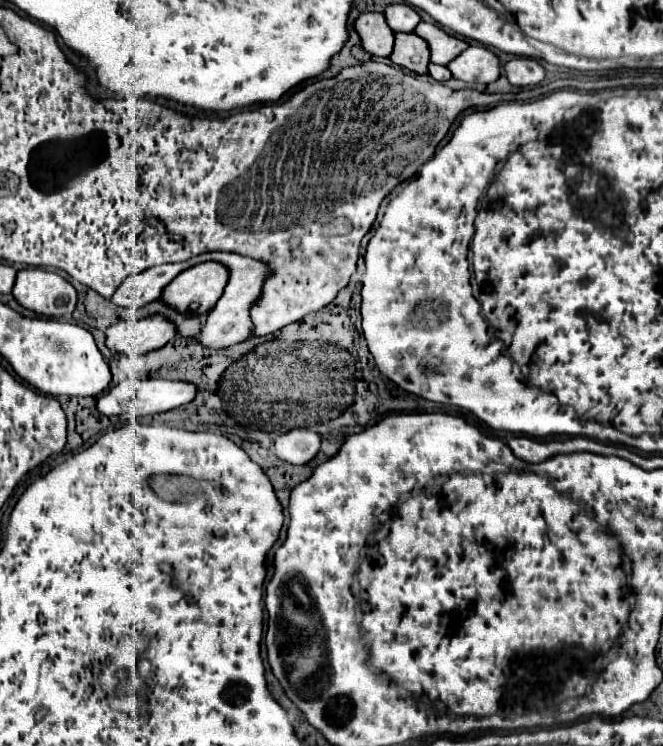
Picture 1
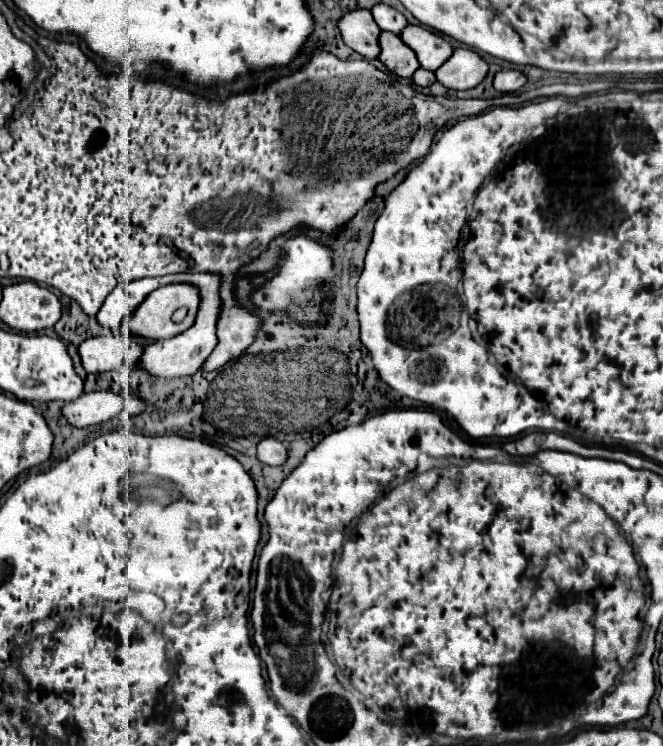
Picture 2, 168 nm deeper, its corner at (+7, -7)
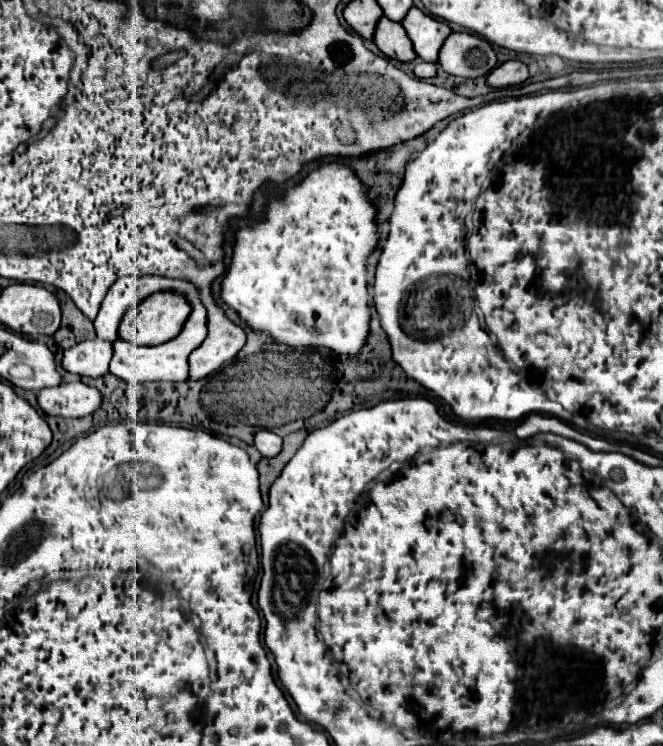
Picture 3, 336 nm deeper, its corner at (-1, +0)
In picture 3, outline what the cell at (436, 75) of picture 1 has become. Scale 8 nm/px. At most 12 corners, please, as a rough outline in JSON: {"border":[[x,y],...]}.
{"border":[[418,62],[414,74],[418,78],[432,78],[436,64]]}

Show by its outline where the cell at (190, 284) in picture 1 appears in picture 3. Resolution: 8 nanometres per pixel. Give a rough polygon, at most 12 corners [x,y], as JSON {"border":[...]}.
{"border":[[152,294],[124,314],[118,338],[136,346],[180,334],[190,304]]}

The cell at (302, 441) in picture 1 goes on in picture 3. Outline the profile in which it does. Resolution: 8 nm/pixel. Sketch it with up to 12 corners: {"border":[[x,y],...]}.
{"border":[[258,430],[254,446],[266,458],[282,450],[282,438],[270,430]]}

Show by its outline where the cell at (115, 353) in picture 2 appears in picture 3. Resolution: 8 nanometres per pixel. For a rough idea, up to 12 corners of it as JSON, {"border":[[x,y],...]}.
{"border":[[84,340],[64,350],[62,368],[98,378],[112,342]]}

